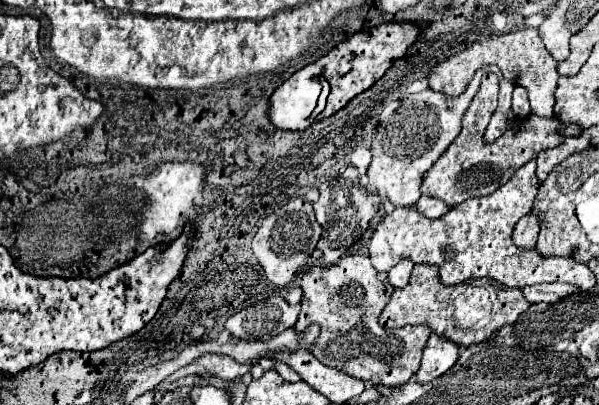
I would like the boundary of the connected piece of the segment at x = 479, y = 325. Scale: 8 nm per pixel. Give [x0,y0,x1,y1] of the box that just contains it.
[380,263,530,347]

